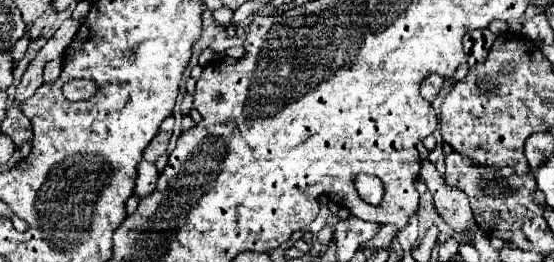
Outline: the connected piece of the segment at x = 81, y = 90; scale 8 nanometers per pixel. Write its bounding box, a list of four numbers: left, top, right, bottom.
[64,80,96,100]

